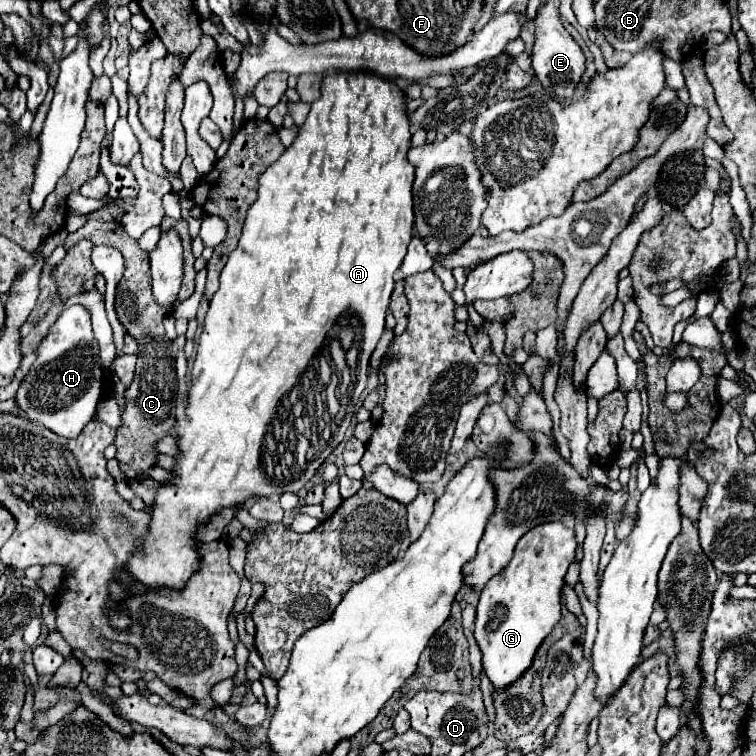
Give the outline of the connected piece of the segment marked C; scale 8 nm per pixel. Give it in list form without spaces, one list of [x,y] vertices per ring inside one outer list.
[[[89,220],[77,232],[71,232],[65,238],[65,248],[73,248],[81,238],[89,238],[93,244],[115,246],[125,258],[125,272],[117,284],[115,310],[121,326],[129,336],[139,344],[137,368],[133,382],[125,390],[125,410],[121,414],[121,426],[117,430],[115,458],[155,458],[155,442],[163,438],[175,426],[175,398],[177,398],[177,374],[175,374],[175,352],[171,340],[165,336],[163,318],[171,314],[173,308],[161,308],[151,294],[151,276],[149,276],[149,254],[143,252],[119,222],[97,222]]]

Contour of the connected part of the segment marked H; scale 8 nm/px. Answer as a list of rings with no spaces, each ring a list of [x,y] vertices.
[[[79,304],[69,306],[61,312],[61,316],[51,324],[47,334],[37,344],[37,358],[35,358],[29,374],[23,378],[19,390],[15,392],[17,410],[27,420],[41,424],[55,434],[69,436],[69,438],[79,436],[81,430],[85,428],[85,424],[89,424],[95,416],[95,406],[101,398],[101,376],[105,376],[105,368],[99,360],[99,344],[93,338],[89,312]]]

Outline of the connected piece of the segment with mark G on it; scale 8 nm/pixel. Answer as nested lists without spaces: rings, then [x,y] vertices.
[[[545,522],[531,528],[517,542],[505,572],[493,576],[481,592],[475,640],[483,654],[483,670],[495,690],[505,690],[529,670],[537,648],[561,618],[561,586],[575,558],[575,532],[561,522]]]

